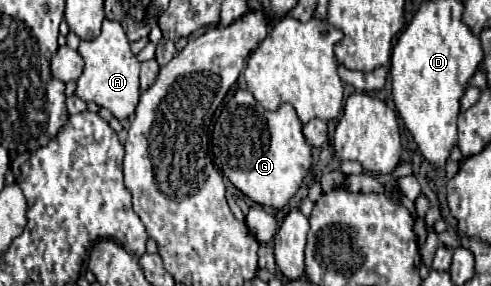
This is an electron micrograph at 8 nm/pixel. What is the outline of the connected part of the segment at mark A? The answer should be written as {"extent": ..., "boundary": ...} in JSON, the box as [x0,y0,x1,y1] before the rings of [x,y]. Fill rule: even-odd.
{"extent":[76,20,140,120],"boundary":[[[104,20],[100,36],[94,40],[82,40],[78,52],[84,58],[84,72],[76,82],[76,96],[84,102],[96,102],[102,108],[108,108],[118,120],[128,120],[134,114],[140,98],[140,62],[130,50],[130,42],[126,38],[124,28],[116,20]]]}

